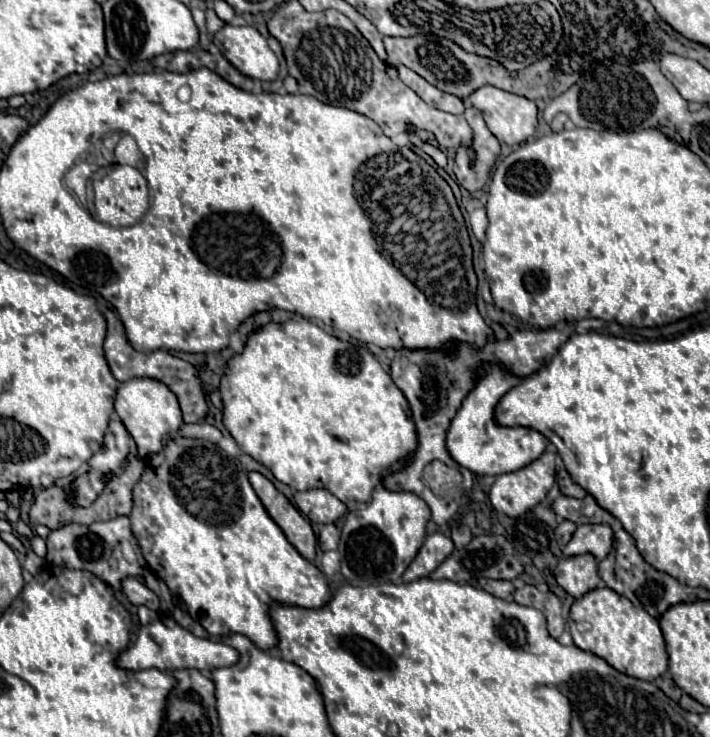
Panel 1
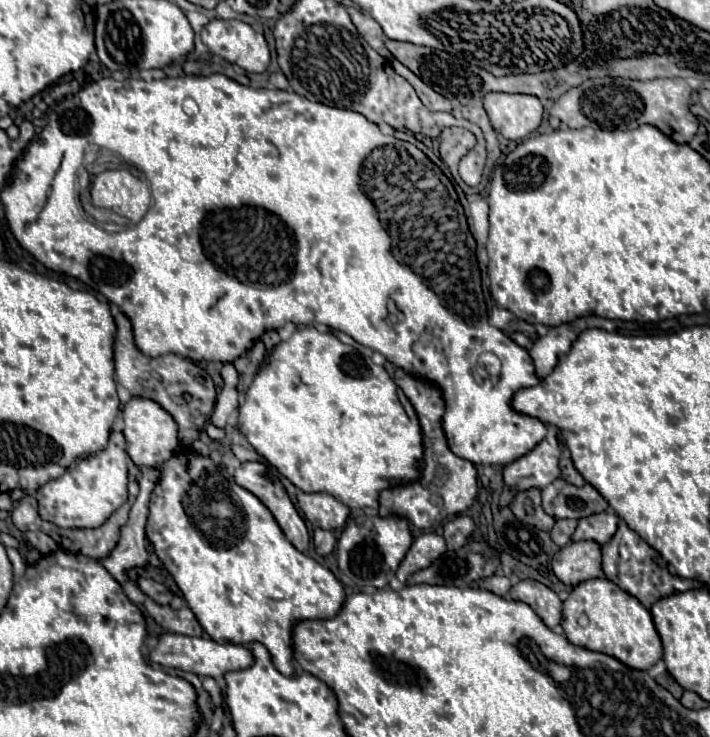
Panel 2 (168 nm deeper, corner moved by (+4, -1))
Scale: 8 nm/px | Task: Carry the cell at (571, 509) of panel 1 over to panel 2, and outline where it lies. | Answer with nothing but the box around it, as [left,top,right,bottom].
[542,480,608,518]

